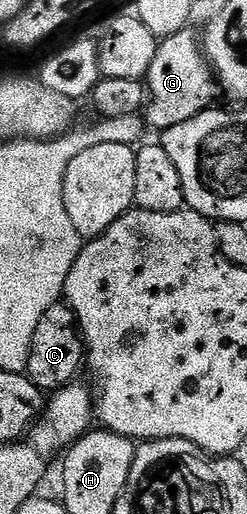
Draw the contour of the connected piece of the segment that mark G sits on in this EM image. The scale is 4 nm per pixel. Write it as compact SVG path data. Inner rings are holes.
M191 27L183 28L178 34L163 37L157 43L154 62L150 62L146 77L146 103L142 109L149 129L178 126L178 122L186 122L200 112L207 112L215 101L212 99L218 96L218 81L212 65L204 59L201 41L192 31Z

